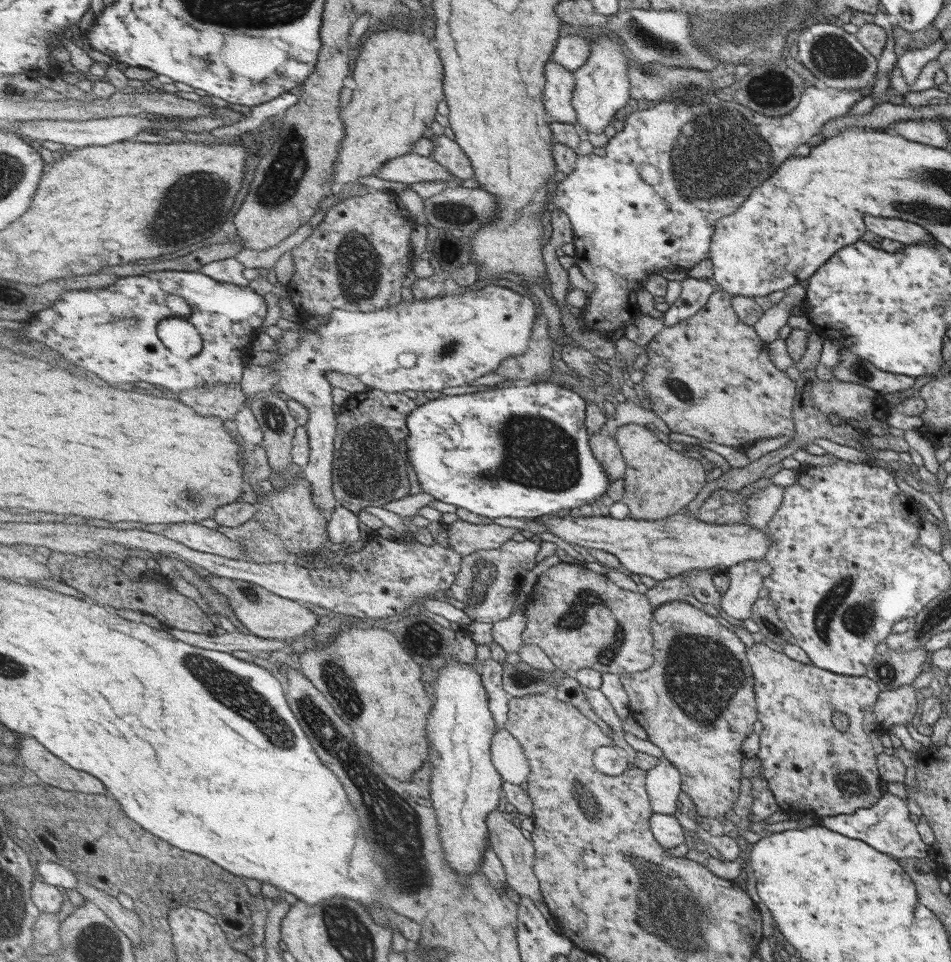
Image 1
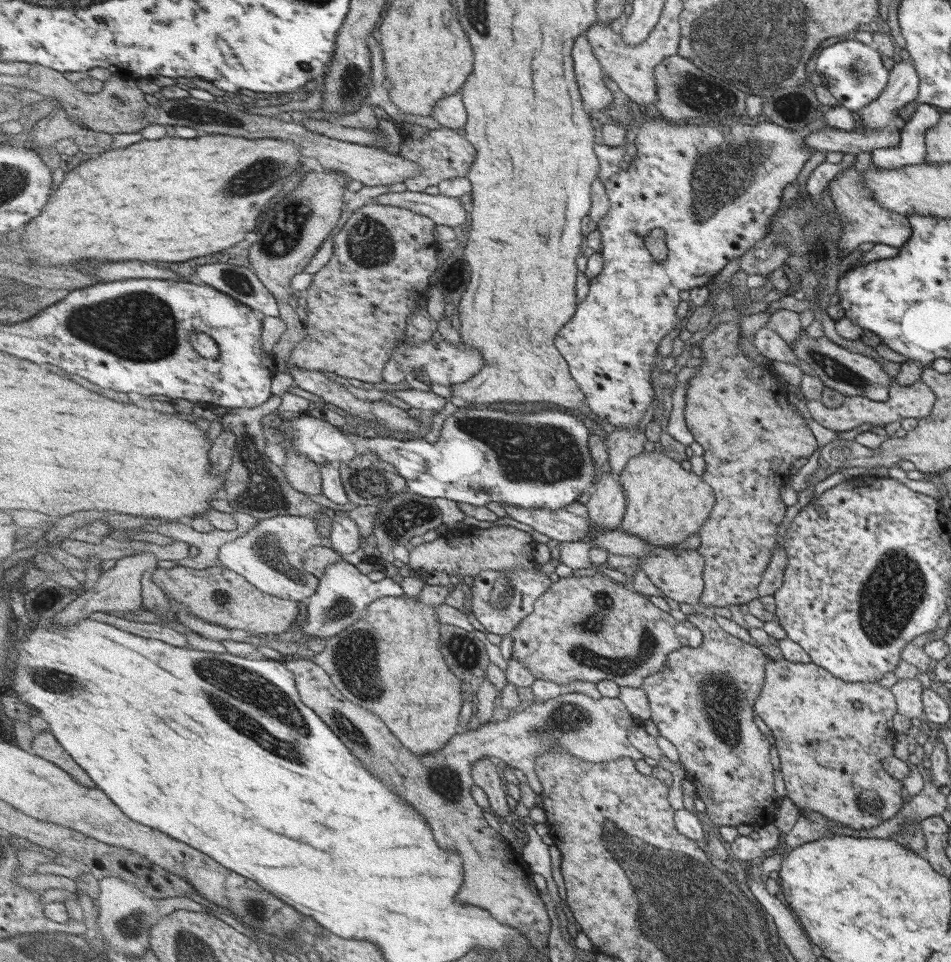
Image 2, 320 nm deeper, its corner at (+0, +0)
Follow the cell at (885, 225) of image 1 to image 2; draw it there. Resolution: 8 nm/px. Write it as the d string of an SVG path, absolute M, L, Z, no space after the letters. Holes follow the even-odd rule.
M860 152L848 160L848 165L828 182L826 190L835 205L837 217L842 222L842 233L838 240L838 248L841 252L851 253L857 249L861 242L873 242L873 244L886 244L893 248L899 248L910 237L911 230L905 215L887 210L879 206L866 188L861 188L864 178L861 171L867 170L872 164L871 153Z

